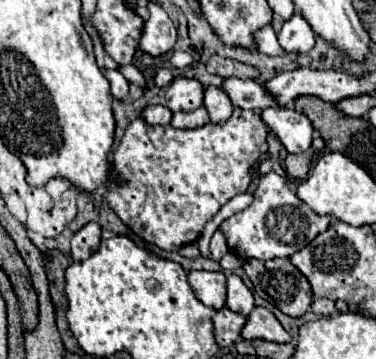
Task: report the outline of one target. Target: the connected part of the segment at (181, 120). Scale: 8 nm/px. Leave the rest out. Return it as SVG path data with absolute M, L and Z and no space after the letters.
M201 106L191 112L175 112L171 126L173 128L199 128L199 126L205 126L207 122L209 122L209 114L205 106Z

